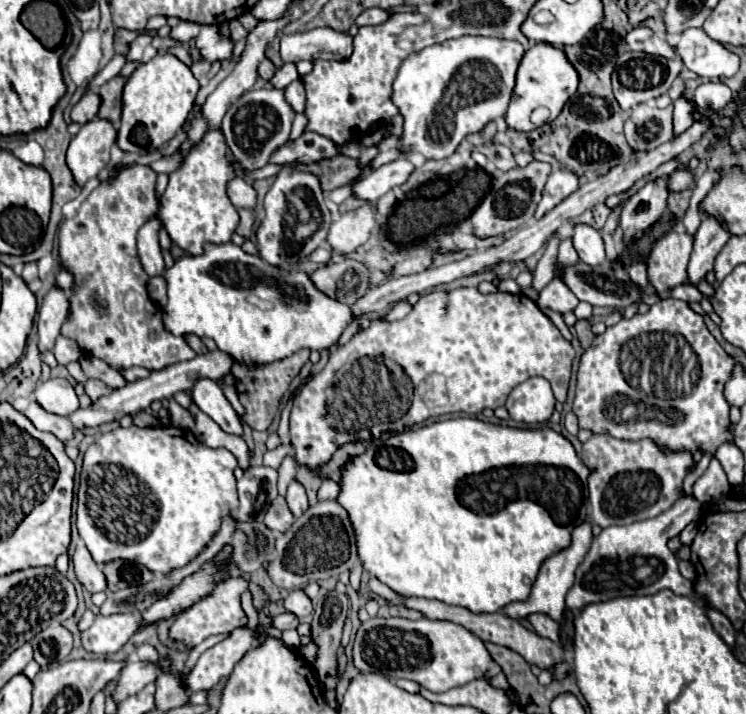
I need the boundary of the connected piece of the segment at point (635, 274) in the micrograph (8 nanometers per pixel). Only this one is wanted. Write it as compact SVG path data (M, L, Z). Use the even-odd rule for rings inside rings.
M632 263L628 267L628 273L632 277L632 281L636 281L640 285L640 289L646 289L648 285L648 275L646 275L646 265L644 263Z

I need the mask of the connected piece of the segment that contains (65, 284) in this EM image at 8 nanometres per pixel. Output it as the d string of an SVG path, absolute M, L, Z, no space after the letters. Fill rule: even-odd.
M60 269L56 273L56 287L60 287L64 293L70 293L70 289L72 289L72 275L66 269Z

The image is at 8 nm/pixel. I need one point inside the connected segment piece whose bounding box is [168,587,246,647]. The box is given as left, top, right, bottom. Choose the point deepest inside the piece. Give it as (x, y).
(219, 613)

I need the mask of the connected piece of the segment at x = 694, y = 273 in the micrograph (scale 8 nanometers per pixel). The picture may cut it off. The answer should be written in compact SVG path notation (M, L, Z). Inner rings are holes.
M702 217L702 225L694 237L694 251L690 255L688 263L688 279L690 283L700 283L708 271L714 267L714 259L720 253L720 249L726 245L730 239L730 233L722 229L722 225L710 217Z

